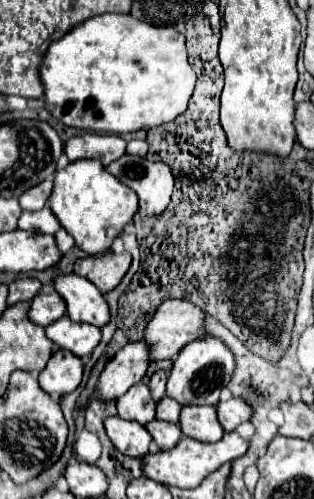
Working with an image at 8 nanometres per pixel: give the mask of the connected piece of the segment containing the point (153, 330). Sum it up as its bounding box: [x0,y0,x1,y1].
[144,300,208,360]

